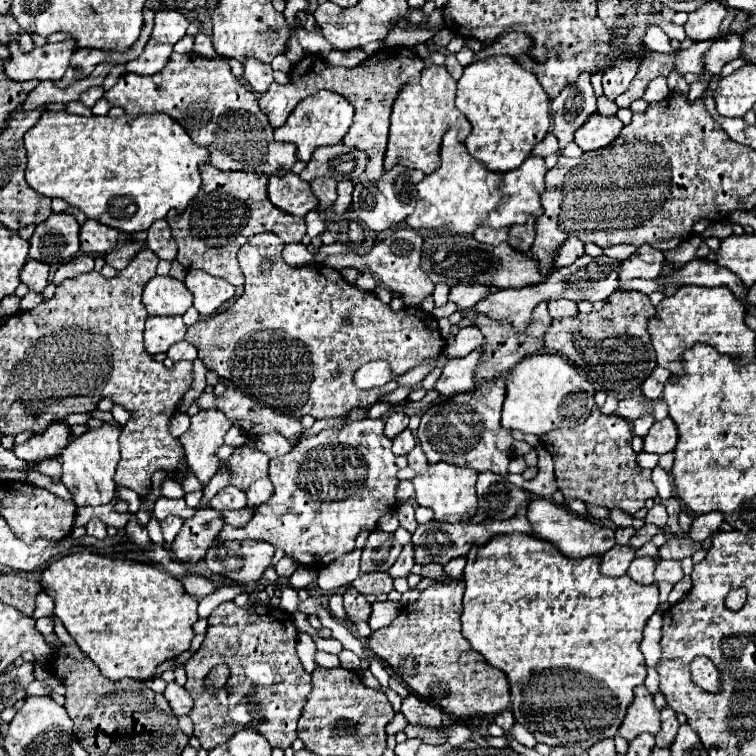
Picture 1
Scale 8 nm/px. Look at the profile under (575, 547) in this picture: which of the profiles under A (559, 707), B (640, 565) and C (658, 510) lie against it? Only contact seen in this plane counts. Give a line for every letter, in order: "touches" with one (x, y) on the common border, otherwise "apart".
A: touches (560, 551)
B: apart
C: apart

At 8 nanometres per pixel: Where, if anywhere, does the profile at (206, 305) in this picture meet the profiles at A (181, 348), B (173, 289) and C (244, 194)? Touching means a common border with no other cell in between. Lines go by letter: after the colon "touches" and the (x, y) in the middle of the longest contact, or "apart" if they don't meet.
A: apart
B: touches (189, 291)
C: touches (213, 275)

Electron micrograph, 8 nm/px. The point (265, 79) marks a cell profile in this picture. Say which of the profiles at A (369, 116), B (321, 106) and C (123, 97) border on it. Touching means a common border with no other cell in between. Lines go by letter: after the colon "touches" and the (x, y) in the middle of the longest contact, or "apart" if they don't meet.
A: touches (266, 89)
B: apart
C: touches (250, 87)

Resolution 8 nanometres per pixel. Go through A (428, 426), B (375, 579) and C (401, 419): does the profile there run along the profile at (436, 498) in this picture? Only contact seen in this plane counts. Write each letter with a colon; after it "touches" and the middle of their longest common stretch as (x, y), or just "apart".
A: touches (455, 464)
B: apart
C: apart

